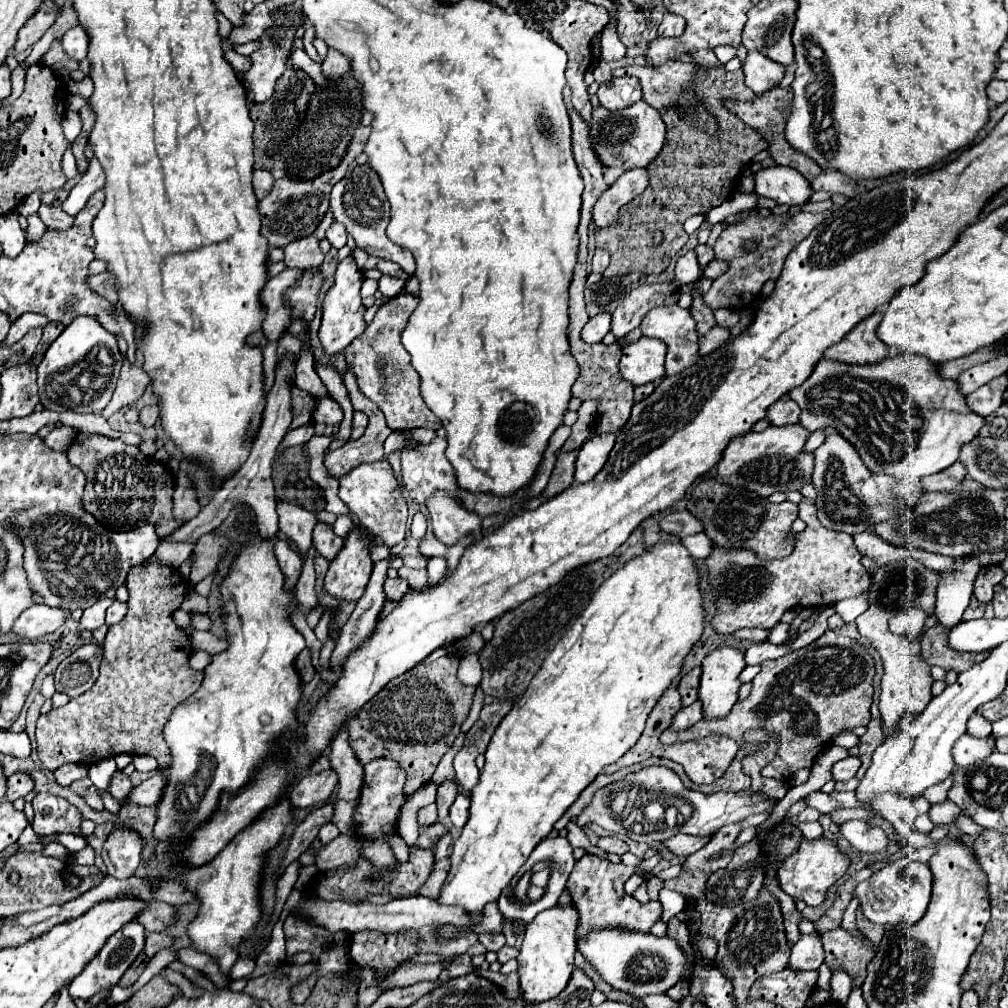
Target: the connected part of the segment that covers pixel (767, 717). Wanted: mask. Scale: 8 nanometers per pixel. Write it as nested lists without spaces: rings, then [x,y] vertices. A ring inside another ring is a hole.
[[[826,631],[820,639],[816,639],[814,643],[786,653],[784,657],[778,659],[770,659],[760,663],[760,673],[752,679],[752,691],[744,701],[738,701],[732,707],[732,713],[728,713],[728,717],[722,717],[720,721],[698,721],[692,729],[680,731],[680,733],[672,733],[672,731],[664,731],[660,741],[664,745],[672,745],[672,743],[682,743],[682,741],[700,741],[708,735],[726,735],[730,739],[734,739],[740,747],[742,747],[742,735],[752,729],[752,727],[764,727],[768,729],[776,741],[778,741],[778,753],[772,759],[772,763],[768,763],[768,767],[764,767],[762,775],[764,777],[774,777],[774,779],[784,779],[788,781],[792,777],[792,773],[796,773],[798,769],[804,767],[812,767],[816,755],[842,731],[854,731],[860,725],[868,725],[870,721],[870,705],[872,705],[872,677],[874,677],[874,661],[872,657],[866,653],[866,649],[856,643],[850,637],[844,637],[836,631]]]

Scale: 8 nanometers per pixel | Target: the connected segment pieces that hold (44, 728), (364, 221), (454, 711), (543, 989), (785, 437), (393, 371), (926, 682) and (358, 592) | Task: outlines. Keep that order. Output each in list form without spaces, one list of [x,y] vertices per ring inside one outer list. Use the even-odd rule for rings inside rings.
[[[150,563],[132,569],[126,587],[130,591],[128,613],[120,623],[108,627],[102,643],[104,657],[100,669],[112,669],[112,673],[100,673],[96,685],[84,695],[38,719],[38,755],[50,771],[64,763],[92,765],[120,753],[152,755],[160,767],[170,763],[168,745],[162,737],[164,721],[188,693],[198,689],[204,677],[202,671],[190,669],[188,657],[192,647],[186,647],[182,629],[170,619],[170,613],[184,599],[186,585],[174,567]]]
[[[358,165],[342,181],[338,181],[338,185],[330,193],[330,209],[334,213],[334,219],[348,229],[360,249],[364,249],[368,255],[398,263],[408,275],[414,273],[416,263],[412,253],[398,247],[386,237],[386,227],[390,223],[390,203],[384,195],[378,173],[370,165]]]
[[[444,655],[444,657],[436,659],[434,663],[428,663],[418,669],[410,669],[408,673],[392,679],[376,697],[372,697],[372,701],[368,701],[368,705],[364,705],[364,709],[360,709],[360,713],[356,717],[352,717],[352,721],[348,721],[350,745],[356,753],[356,757],[362,763],[368,763],[378,757],[398,761],[402,765],[402,769],[406,771],[406,785],[404,785],[406,795],[414,793],[416,789],[420,789],[422,785],[426,785],[430,781],[442,755],[454,743],[456,735],[460,733],[462,723],[468,717],[470,707],[472,707],[474,687],[458,681],[458,677],[456,677],[458,665],[460,665],[458,657]]]
[[[572,903],[554,905],[552,909],[546,909],[540,915],[536,915],[526,925],[524,941],[516,957],[524,999],[540,1003],[556,997],[568,985],[574,969],[574,953],[578,951],[576,941],[578,941],[578,911]]]
[[[786,425],[786,427],[768,427],[760,433],[748,431],[744,435],[738,435],[728,443],[728,447],[722,453],[722,459],[716,465],[718,477],[722,477],[724,483],[742,487],[748,491],[754,491],[762,497],[772,495],[774,491],[800,491],[806,483],[812,479],[812,465],[814,457],[804,451],[804,441],[808,437],[808,429],[802,425]]]
[[[402,293],[380,305],[376,311],[372,323],[366,327],[366,331],[348,345],[344,351],[346,355],[346,367],[354,371],[360,391],[374,401],[382,413],[386,415],[388,425],[394,431],[408,431],[416,427],[426,429],[440,429],[440,419],[426,407],[422,393],[420,393],[420,375],[410,363],[410,353],[402,345],[402,331],[404,325],[408,325],[410,315],[418,307],[418,297],[410,293]]]
[[[900,559],[882,565],[872,573],[872,585],[868,591],[870,607],[856,619],[858,631],[880,653],[884,663],[884,675],[880,681],[880,713],[886,735],[892,733],[892,729],[896,729],[896,721],[900,721],[904,713],[920,713],[920,709],[928,705],[928,701],[932,699],[930,689],[934,683],[930,675],[930,665],[922,659],[918,649],[922,635],[918,637],[918,641],[904,635],[894,635],[888,629],[888,621],[908,607],[920,607],[928,617],[934,617],[938,585],[940,585],[940,575],[916,559]]]
[[[360,527],[350,529],[344,547],[330,563],[330,569],[324,577],[324,587],[330,595],[340,599],[362,597],[372,573],[372,557],[370,557],[372,541],[366,535],[368,533]]]

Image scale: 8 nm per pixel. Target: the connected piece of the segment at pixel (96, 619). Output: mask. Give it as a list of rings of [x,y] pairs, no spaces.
[[[104,597],[104,599],[96,601],[92,607],[84,609],[84,615],[82,615],[80,623],[78,623],[78,629],[80,629],[80,631],[84,631],[84,629],[94,631],[94,629],[102,627],[102,625],[104,625],[104,613],[106,613],[108,605],[110,605],[110,599]]]

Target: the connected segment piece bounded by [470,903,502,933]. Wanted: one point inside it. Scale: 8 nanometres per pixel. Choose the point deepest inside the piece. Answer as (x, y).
(492, 917)

